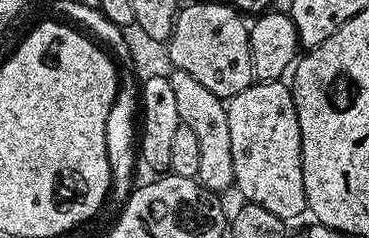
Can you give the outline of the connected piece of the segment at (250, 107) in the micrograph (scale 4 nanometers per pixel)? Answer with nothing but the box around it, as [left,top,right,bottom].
[226,80,308,222]

